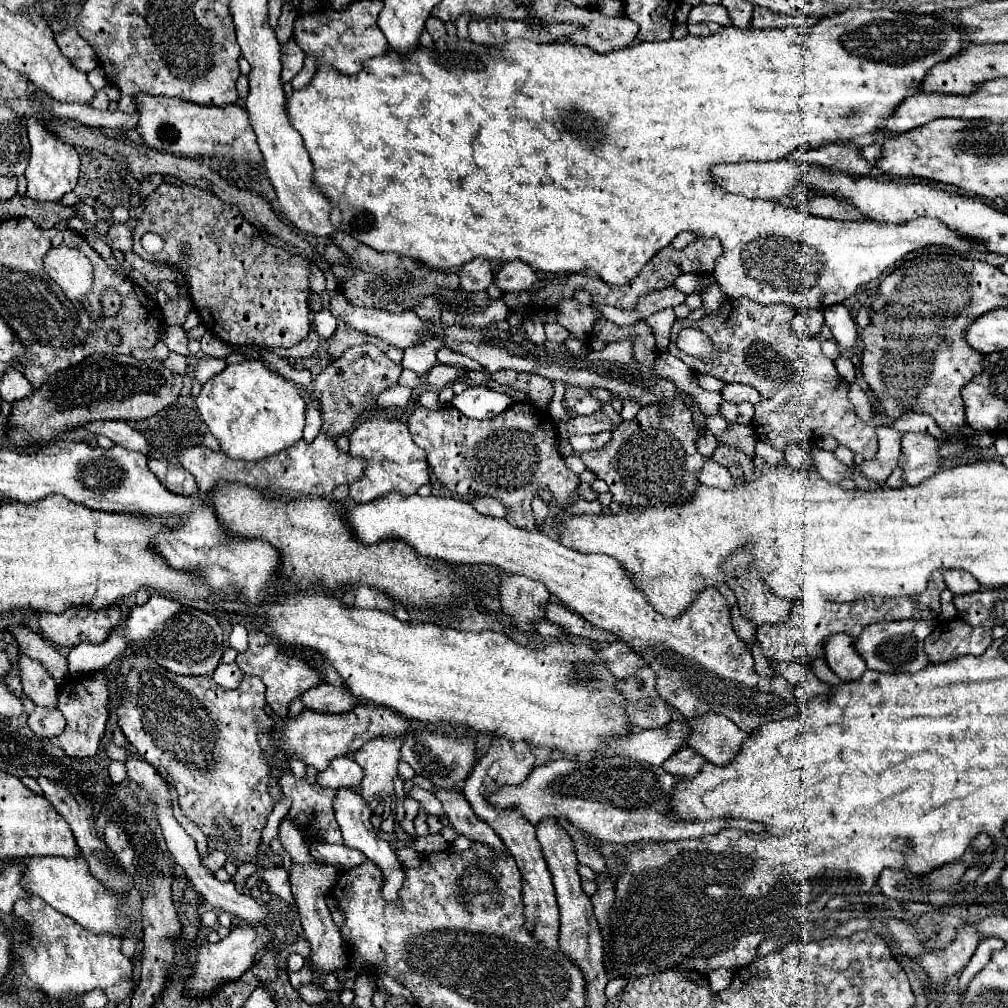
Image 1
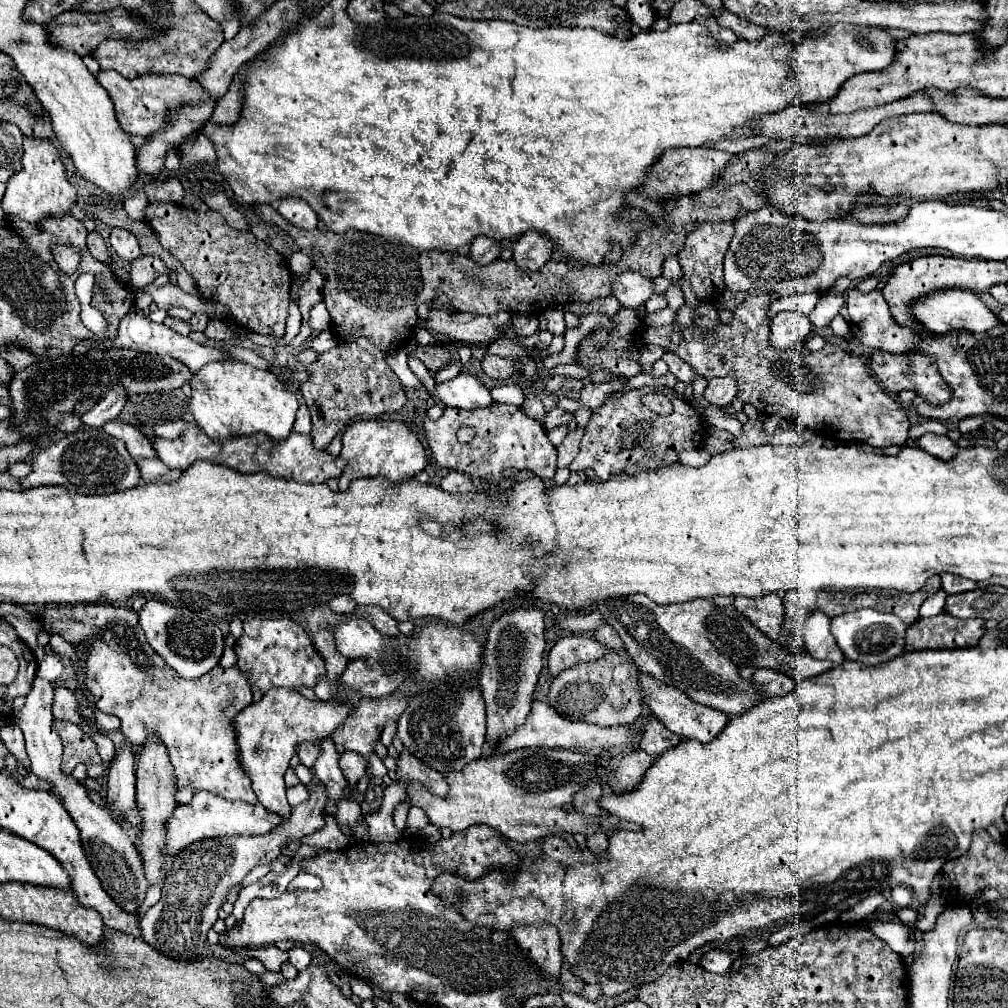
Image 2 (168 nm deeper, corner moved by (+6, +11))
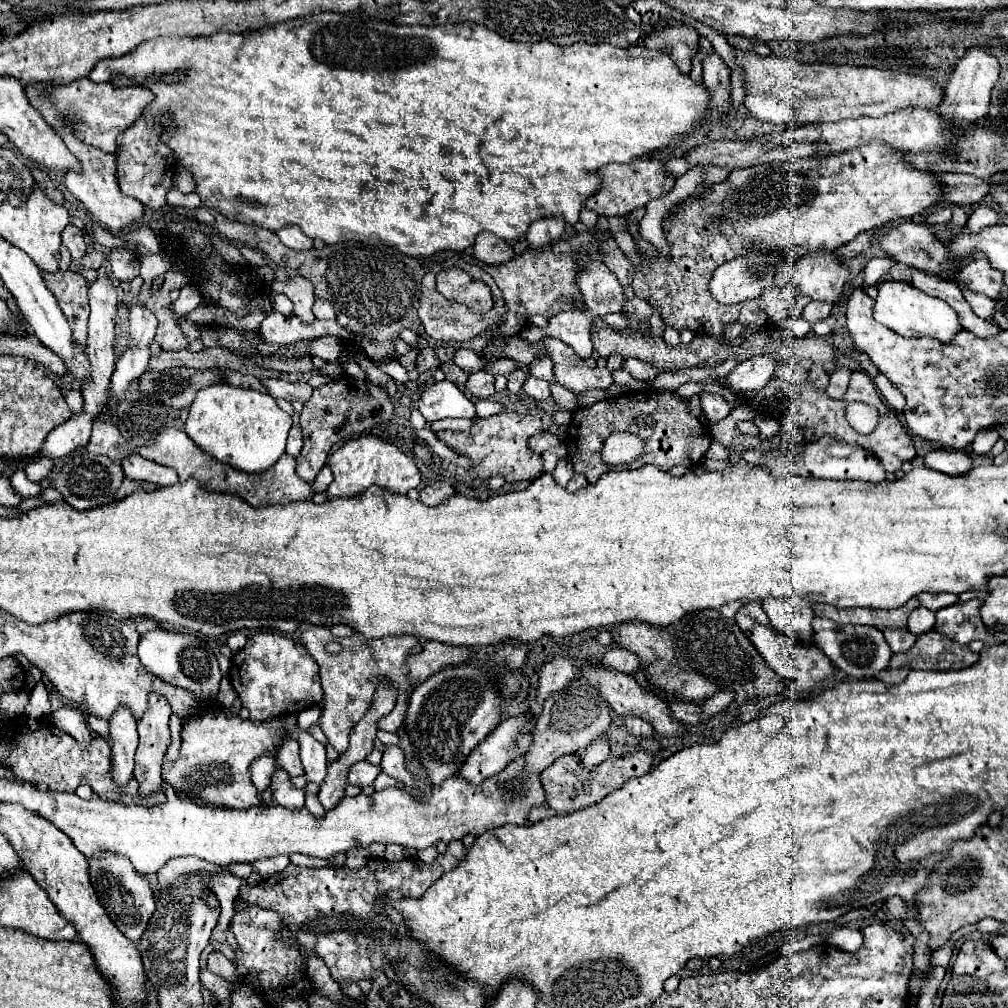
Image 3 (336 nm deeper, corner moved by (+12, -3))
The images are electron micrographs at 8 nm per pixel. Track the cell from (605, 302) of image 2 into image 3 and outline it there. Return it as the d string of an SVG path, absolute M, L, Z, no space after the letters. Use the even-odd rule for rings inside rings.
M607 314L603 320L613 330L625 330L627 328L627 320L625 320L623 314Z

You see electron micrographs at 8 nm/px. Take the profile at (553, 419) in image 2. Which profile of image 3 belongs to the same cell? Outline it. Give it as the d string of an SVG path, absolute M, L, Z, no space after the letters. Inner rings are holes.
M543 431L537 436L531 436L529 438L529 448L535 450L535 452L545 452L547 450L557 454L560 458L566 457L566 446L557 436L551 434L549 431Z

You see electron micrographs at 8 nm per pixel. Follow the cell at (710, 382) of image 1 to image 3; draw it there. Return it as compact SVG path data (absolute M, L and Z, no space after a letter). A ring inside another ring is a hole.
M627 358L627 360L623 362L623 368L625 368L627 372L631 372L631 376L635 376L635 378L639 378L639 380L655 380L655 378L663 372L663 370L655 368L653 364L643 362L643 360L637 360L637 358Z

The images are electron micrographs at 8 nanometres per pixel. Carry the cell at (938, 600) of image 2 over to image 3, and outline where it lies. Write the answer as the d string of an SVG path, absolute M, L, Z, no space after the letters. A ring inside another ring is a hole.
M923 606L915 608L915 610L911 612L909 620L907 620L907 628L909 628L915 636L919 636L919 634L931 630L933 624L935 624L935 614L933 614L931 610L923 608Z

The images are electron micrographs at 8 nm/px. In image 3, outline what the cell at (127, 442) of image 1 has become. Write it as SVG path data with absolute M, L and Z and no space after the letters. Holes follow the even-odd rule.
M135 452L129 454L127 458L123 458L121 466L123 466L125 476L131 480L147 480L157 486L173 486L179 482L177 474L171 468L165 468L151 460L145 460Z

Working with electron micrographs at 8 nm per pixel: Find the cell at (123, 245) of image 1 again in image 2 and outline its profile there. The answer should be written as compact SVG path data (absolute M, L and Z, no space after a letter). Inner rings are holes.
M113 228L111 238L109 238L109 244L117 252L117 256L121 260L125 260L125 262L133 262L133 260L137 260L137 258L143 256L137 238L131 232L123 230L123 228Z

